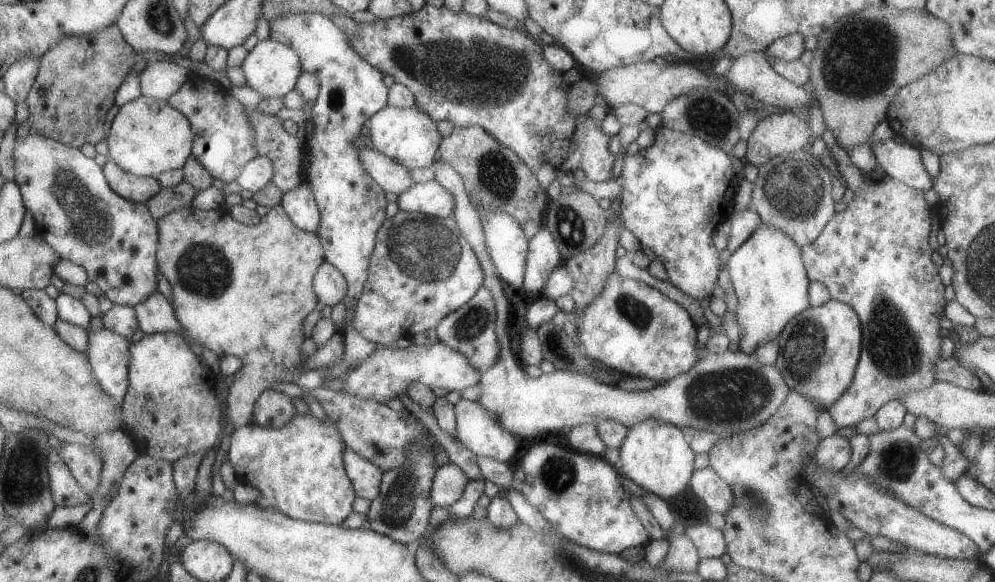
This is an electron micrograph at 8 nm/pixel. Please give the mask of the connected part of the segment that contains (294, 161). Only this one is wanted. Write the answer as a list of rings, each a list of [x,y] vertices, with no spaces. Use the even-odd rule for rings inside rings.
[[[243,106],[245,116],[247,117],[250,127],[255,133],[254,149],[258,156],[265,157],[271,161],[273,165],[272,183],[284,194],[291,192],[301,183],[305,182],[304,177],[304,145],[297,136],[291,136],[286,132],[276,115],[266,115],[262,113],[257,106]]]

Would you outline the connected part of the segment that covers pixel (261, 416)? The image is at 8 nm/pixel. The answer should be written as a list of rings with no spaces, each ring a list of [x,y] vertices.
[[[264,390],[255,403],[254,424],[275,428],[286,425],[297,413],[291,399],[286,394]]]

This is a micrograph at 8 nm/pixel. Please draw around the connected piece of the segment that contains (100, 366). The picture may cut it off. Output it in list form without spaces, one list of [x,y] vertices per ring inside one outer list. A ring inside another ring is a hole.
[[[106,328],[89,332],[87,360],[100,387],[122,403],[129,388],[129,347],[131,340]]]

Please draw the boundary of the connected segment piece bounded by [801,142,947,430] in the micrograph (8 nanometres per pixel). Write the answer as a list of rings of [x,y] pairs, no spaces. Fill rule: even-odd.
[[[836,142],[827,147],[838,166],[837,176],[845,180],[845,187],[854,191],[855,196],[844,212],[836,213],[826,224],[816,240],[801,249],[801,256],[808,279],[824,284],[832,299],[854,308],[862,324],[863,346],[853,382],[828,410],[840,430],[874,417],[887,401],[900,400],[909,391],[919,391],[938,381],[933,369],[940,359],[941,341],[945,335],[938,320],[945,316],[947,301],[946,286],[931,258],[928,240],[932,216],[926,192],[913,190],[889,175],[884,180],[865,183],[865,174],[852,165],[848,151]]]

